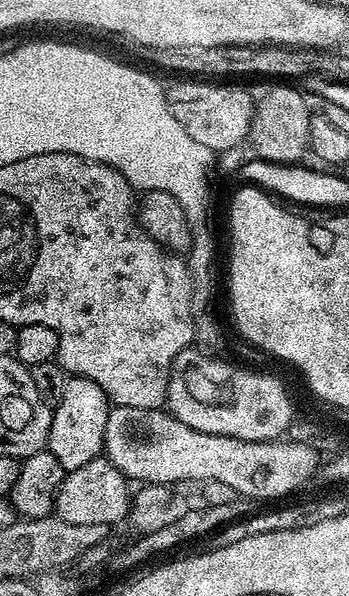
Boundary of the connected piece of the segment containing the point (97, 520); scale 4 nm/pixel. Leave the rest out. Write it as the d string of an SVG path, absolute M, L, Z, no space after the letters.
M97 458L91 460L90 462L86 462L86 466L78 466L78 470L74 470L73 472L69 472L67 475L65 475L62 486L56 495L56 503L54 505L55 515L61 516L66 522L74 522L74 526L102 526L103 524L115 526L119 520L123 521L130 511L130 488L128 492L128 487L130 487L130 481L128 477L123 476L123 474L119 472L119 470L106 458Z

